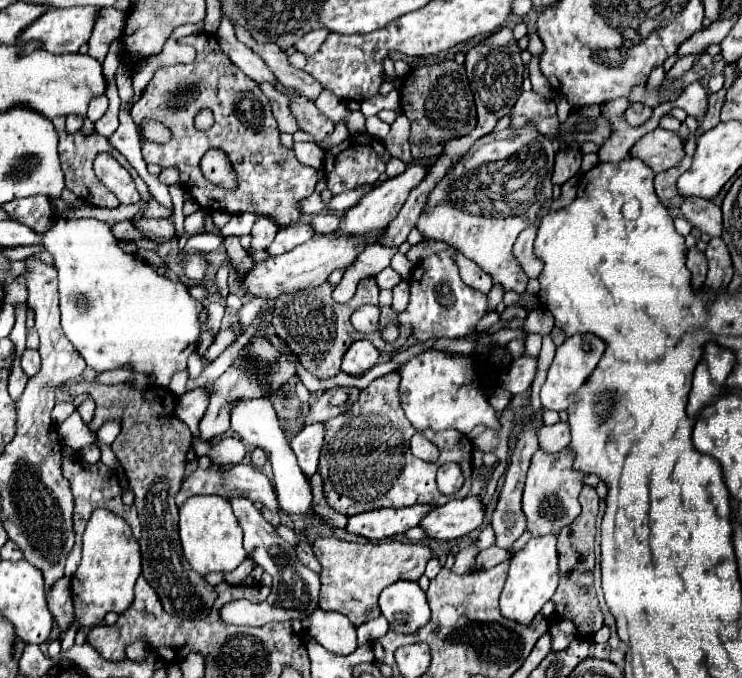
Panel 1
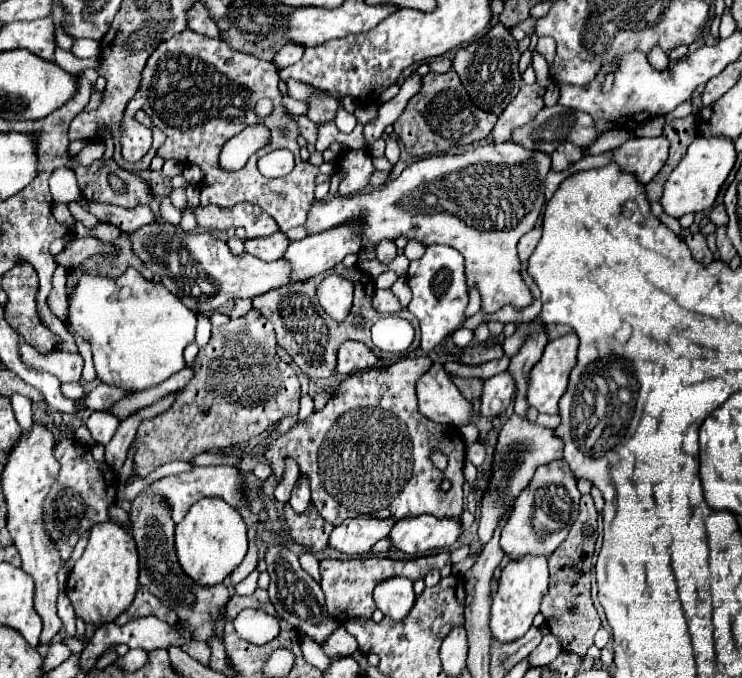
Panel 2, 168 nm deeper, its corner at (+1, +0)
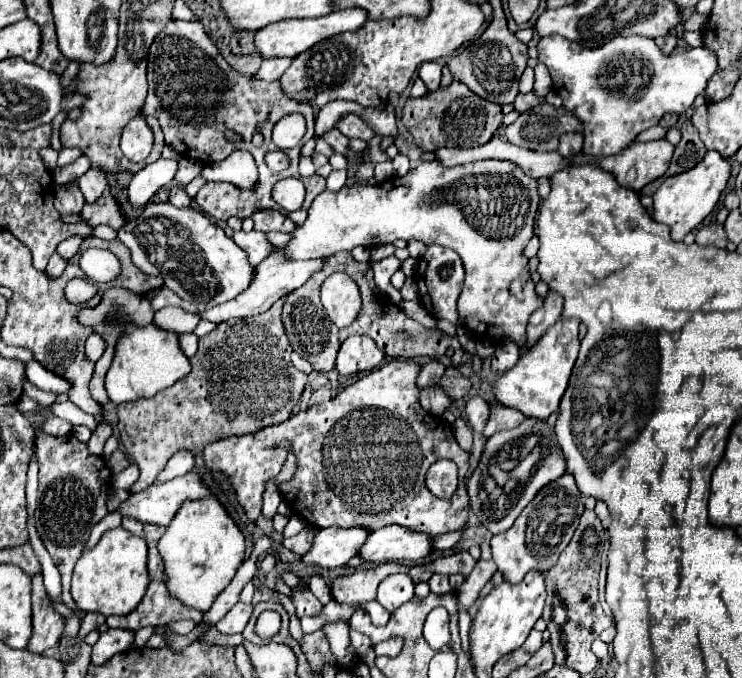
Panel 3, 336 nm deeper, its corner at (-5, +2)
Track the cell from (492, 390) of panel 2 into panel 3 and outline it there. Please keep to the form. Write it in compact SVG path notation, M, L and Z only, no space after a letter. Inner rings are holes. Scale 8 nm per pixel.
M474 396L468 400L466 404L466 416L468 416L468 424L474 432L482 432L486 422L488 422L488 416L490 416L490 406L484 398L480 396Z

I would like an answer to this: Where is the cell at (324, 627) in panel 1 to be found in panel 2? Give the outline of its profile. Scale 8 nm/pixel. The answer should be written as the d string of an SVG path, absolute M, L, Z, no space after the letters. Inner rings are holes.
M338 626L334 630L334 634L330 634L324 642L322 642L322 650L326 656L348 656L354 654L358 650L358 642L356 638L352 638L352 634L348 634L342 626Z

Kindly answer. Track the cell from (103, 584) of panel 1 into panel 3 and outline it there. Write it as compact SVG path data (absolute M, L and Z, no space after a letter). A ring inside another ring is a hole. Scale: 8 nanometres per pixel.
M122 526L108 530L100 538L100 542L90 552L82 554L80 560L76 562L70 594L84 612L100 612L104 616L110 614L126 616L140 604L146 586L150 582L146 562L148 562L148 548L144 538L130 534Z

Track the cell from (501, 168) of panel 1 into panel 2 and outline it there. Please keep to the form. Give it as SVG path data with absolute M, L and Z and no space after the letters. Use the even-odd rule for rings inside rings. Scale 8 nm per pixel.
M516 142L484 144L454 156L430 156L410 164L382 190L350 198L336 196L328 202L316 200L308 212L306 230L318 234L364 214L364 246L376 246L384 238L396 240L398 236L414 238L426 246L452 246L462 252L468 286L478 286L486 314L504 304L522 308L532 302L532 294L520 274L516 244L540 216L546 202L544 180L548 172L548 154L524 150Z

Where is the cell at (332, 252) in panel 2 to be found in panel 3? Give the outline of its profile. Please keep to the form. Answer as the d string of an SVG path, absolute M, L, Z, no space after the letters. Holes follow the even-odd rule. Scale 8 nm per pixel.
M274 252L272 256L268 256L266 260L262 260L262 264L258 264L254 268L254 280L250 282L250 286L240 292L234 300L226 302L226 304L220 304L220 306L214 306L206 312L200 314L202 320L210 320L214 324L220 324L220 322L226 322L230 318L248 318L248 316L256 316L256 314L262 314L266 312L280 296L284 294L290 294L292 290L300 288L316 270L322 268L322 262L324 258L316 258L316 260L288 260L282 252Z

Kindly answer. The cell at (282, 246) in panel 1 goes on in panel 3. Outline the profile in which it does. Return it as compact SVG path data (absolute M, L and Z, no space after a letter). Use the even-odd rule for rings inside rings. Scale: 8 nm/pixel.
M244 230L234 232L234 234L232 234L232 240L248 254L248 260L250 260L252 266L260 264L266 256L270 256L270 252L272 252L272 248L274 248L274 246L266 240L266 236L264 236L262 232L256 232L256 230L252 230L252 232L244 232Z

